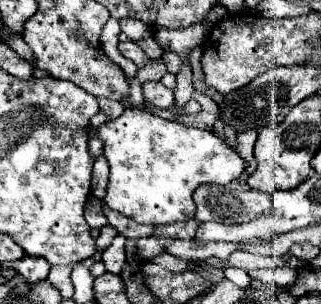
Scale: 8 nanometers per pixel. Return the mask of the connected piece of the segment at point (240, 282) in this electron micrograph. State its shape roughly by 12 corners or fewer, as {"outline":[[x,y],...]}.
{"outline":[[227,266],[223,272],[237,286],[251,282],[249,274],[241,268]]}

